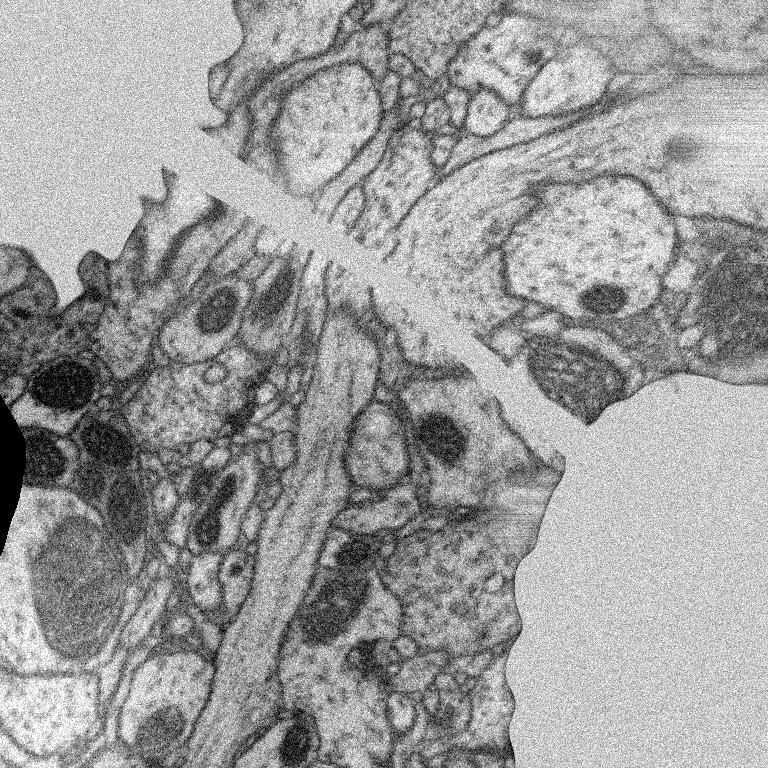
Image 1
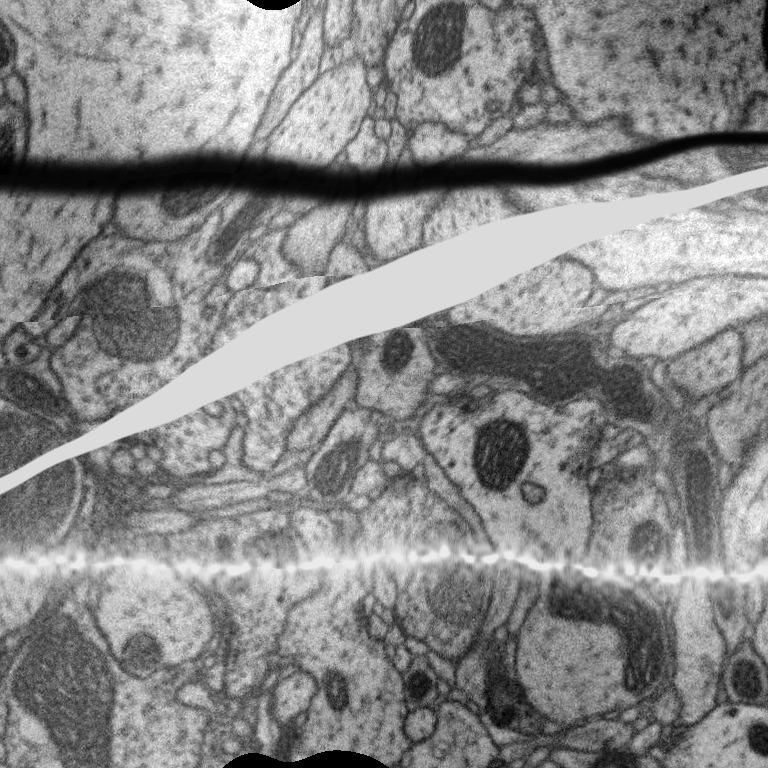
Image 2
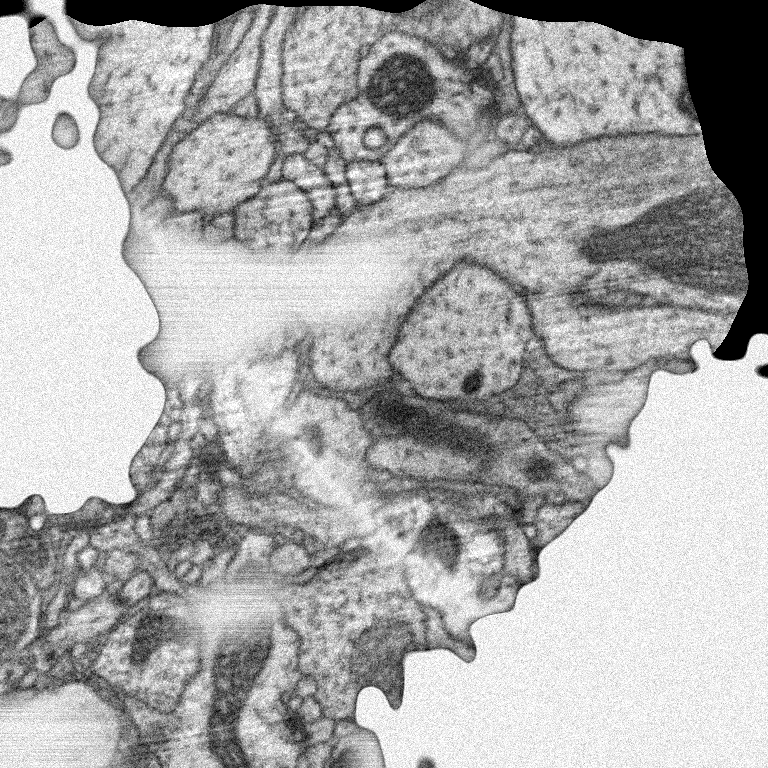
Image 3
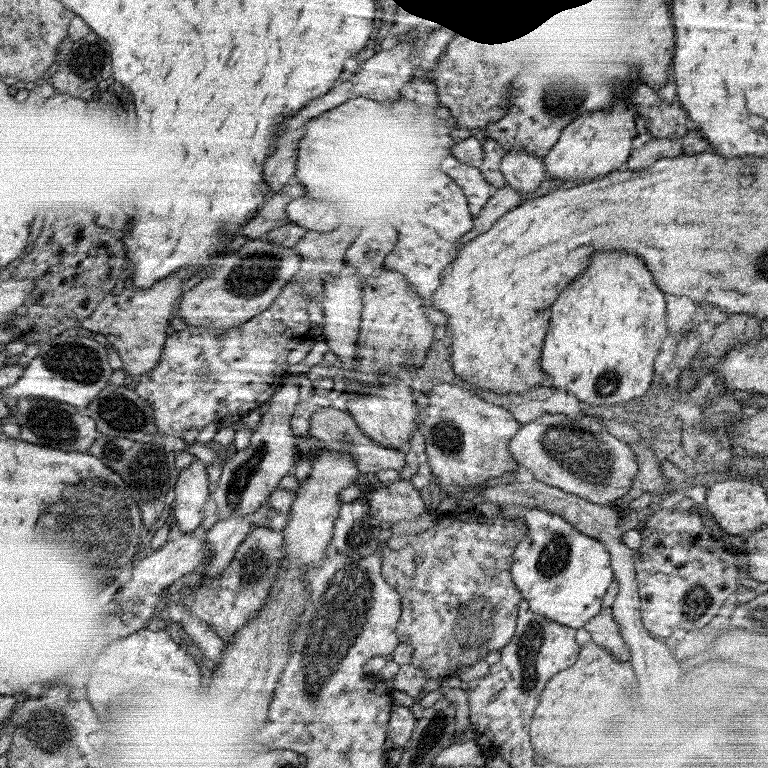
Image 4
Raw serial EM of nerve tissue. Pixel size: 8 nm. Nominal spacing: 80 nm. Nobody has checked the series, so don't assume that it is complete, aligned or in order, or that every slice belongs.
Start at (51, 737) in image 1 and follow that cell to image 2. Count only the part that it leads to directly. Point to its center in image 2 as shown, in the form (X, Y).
(1, 587)

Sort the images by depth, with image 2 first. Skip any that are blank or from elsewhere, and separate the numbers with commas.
2, 3, 4, 1

